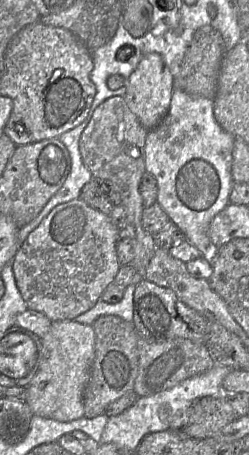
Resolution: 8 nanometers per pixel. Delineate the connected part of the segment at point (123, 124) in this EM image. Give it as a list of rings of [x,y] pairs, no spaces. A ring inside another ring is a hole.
[[[123,96],[106,99],[95,109],[88,125],[79,139],[79,151],[92,178],[97,178],[112,185],[121,196],[121,204],[126,208],[125,230],[132,240],[135,257],[131,264],[140,276],[154,256],[157,248],[155,236],[147,232],[141,222],[144,209],[140,194],[140,182],[146,172],[145,141],[148,130],[128,108]]]

